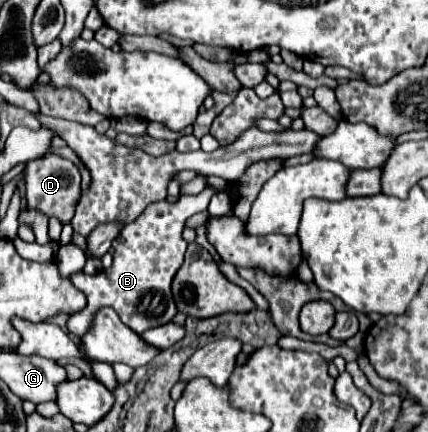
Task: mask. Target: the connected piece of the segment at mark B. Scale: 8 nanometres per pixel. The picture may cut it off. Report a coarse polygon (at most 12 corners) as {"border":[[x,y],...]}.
{"border":[[214,188],[150,204],[112,242],[114,262],[72,274],[82,338],[114,308],[136,334],[172,322],[182,230]]}

